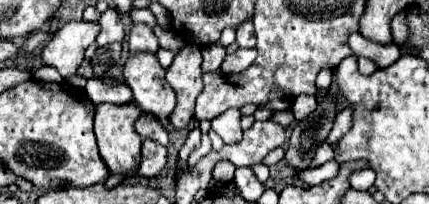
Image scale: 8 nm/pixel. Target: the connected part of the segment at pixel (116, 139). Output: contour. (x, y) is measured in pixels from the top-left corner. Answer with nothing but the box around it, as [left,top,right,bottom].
[95,104,141,174]

